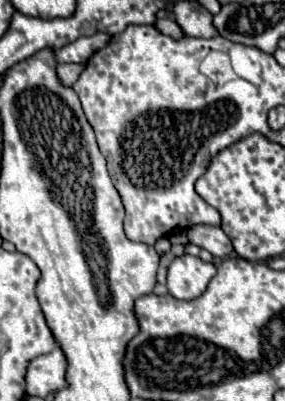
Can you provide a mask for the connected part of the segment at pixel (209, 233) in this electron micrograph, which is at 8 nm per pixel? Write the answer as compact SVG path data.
M201 224L201 226L189 228L187 230L187 238L189 238L191 244L195 244L199 248L205 248L213 256L219 256L219 258L227 258L233 252L231 240L217 226L205 226L205 224Z

